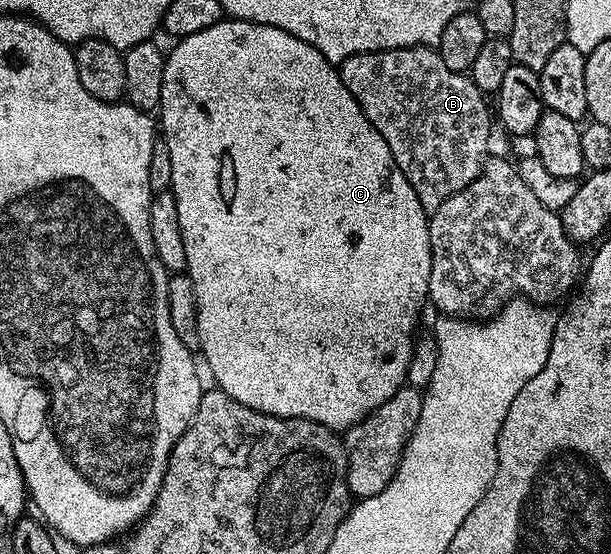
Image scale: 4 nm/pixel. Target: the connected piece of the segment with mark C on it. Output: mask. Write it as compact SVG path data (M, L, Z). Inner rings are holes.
M223 17L223 18L222 18L222 19L221 19L221 20L220 20L220 22L219 22L219 23L217 23L217 24L216 24L216 25L212 25L212 26L211 26L211 27L209 27L209 28L208 28L208 29L200 29L200 33L192 33L192 34L191 34L191 35L189 35L189 36L188 36L188 37L184 37L184 38L183 38L183 39L179 39L179 40L177 40L177 42L175 42L175 43L174 43L174 44L173 44L173 45L174 45L174 46L175 46L175 47L174 47L174 48L172 48L172 49L171 49L171 51L168 51L168 54L167 54L167 55L166 55L166 64L165 64L165 65L164 65L164 85L163 85L163 86L162 86L162 102L161 102L161 104L160 104L160 112L161 112L161 111L162 111L162 123L161 123L161 119L160 119L160 135L161 135L161 138L163 138L163 139L165 139L165 141L166 141L166 143L167 143L167 145L168 145L168 150L169 150L169 156L170 156L170 157L171 157L171 161L172 161L172 179L171 179L171 185L170 185L170 188L169 188L169 190L171 190L171 191L173 191L173 192L174 192L174 200L175 200L175 201L176 201L176 213L180 213L180 233L181 233L181 234L182 234L182 236L183 236L183 237L184 237L184 253L185 253L185 254L186 254L186 271L187 271L187 272L188 272L188 274L189 274L189 277L190 277L190 280L191 280L191 281L192 281L192 285L193 285L193 286L194 286L194 288L195 288L195 289L196 289L196 309L197 309L197 310L198 310L198 336L199 336L199 337L200 337L200 354L202 354L202 355L203 355L203 357L204 357L204 358L206 358L206 363L207 363L207 365L208 365L208 366L210 366L210 371L211 371L211 373L212 373L212 374L214 374L214 379L215 379L215 381L216 381L216 382L218 382L218 383L215 383L215 384L216 384L216 387L217 387L217 390L219 390L219 391L223 391L223 392L224 392L224 393L228 393L228 397L232 397L232 398L233 398L233 399L235 399L235 400L236 400L236 401L240 401L240 405L248 405L248 406L249 406L249 407L250 407L250 408L251 408L251 409L252 409L252 410L253 410L253 411L259 411L259 412L260 412L260 413L264 413L264 414L265 414L265 415L279 415L279 416L280 416L280 417L284 417L284 418L285 418L285 419L311 419L311 420L312 420L312 421L316 421L316 422L317 422L317 423L323 423L323 424L324 424L324 425L325 425L325 426L326 426L326 427L328 427L328 428L330 428L330 430L331 430L331 431L333 431L333 432L335 432L335 433L342 433L342 432L345 432L345 430L346 430L346 428L348 428L348 427L351 427L351 426L352 426L352 425L356 425L356 424L357 424L357 423L359 423L359 422L360 422L360 421L361 421L361 419L363 419L363 417L364 417L364 416L366 416L366 415L370 415L370 414L372 414L372 412L373 412L373 411L374 411L374 410L376 410L376 408L378 408L378 407L379 407L379 406L380 406L380 405L384 405L384 401L388 401L388 397L392 397L392 393L396 393L396 392L397 392L397 391L399 391L399 389L401 389L401 387L403 387L403 385L404 385L404 384L405 384L405 383L406 383L406 374L407 374L407 373L408 373L408 365L409 365L409 364L410 364L410 358L411 358L411 357L412 357L412 353L413 353L413 352L414 352L414 341L415 341L415 338L416 338L416 330L415 330L415 331L414 331L414 326L416 326L416 325L417 325L417 323L418 323L418 314L420 314L420 313L421 313L421 311L422 311L422 302L423 302L423 303L424 303L424 304L425 304L425 303L426 303L426 302L427 302L427 299L428 299L428 296L429 296L429 294L430 294L430 274L431 274L431 273L432 273L432 253L431 253L431 252L430 252L430 220L429 220L429 218L428 218L428 213L427 213L427 212L426 212L426 210L425 210L425 209L424 209L424 205L420 205L420 197L419 197L419 196L418 196L418 194L417 194L417 193L416 193L416 189L412 189L412 185L411 185L411 184L410 184L410 182L409 182L409 181L408 181L408 177L404 177L404 173L403 173L403 172L402 172L402 170L401 170L401 169L400 169L400 168L399 168L399 167L398 167L398 166L397 166L397 165L396 165L396 157L392 157L392 149L388 149L388 141L384 141L384 137L383 137L383 136L382 136L382 134L380 134L380 132L378 132L378 130L376 130L376 129L375 129L375 127L373 127L373 125L372 125L372 124L371 124L371 123L370 123L370 122L369 122L369 121L368 121L368 117L367 117L367 116L366 116L366 115L365 115L365 114L364 114L364 113L363 113L363 112L362 112L362 110L361 110L361 109L360 109L360 105L359 105L359 104L358 104L358 102L357 102L357 101L356 101L356 97L352 97L352 93L348 93L348 89L347 89L347 88L346 88L346 86L345 86L345 85L344 85L344 81L343 81L343 80L342 80L342 77L341 77L341 74L340 74L340 71L339 71L339 68L338 68L338 67L337 67L337 66L335 66L335 64L333 64L333 63L331 63L331 62L330 62L330 60L329 60L329 59L326 59L326 58L325 58L325 57L324 57L324 53L320 53L320 49L316 49L316 48L315 48L315 47L313 47L313 46L312 46L312 45L308 45L308 41L300 41L300 37L292 37L292 33L284 33L284 29L276 29L276 28L275 28L275 27L273 27L273 26L272 26L272 25L264 25L264 24L263 24L263 23L249 23L249 22L248 22L248 21L244 21L244 20L243 20L243 19L231 19L231 18L229 18L229 17Z

